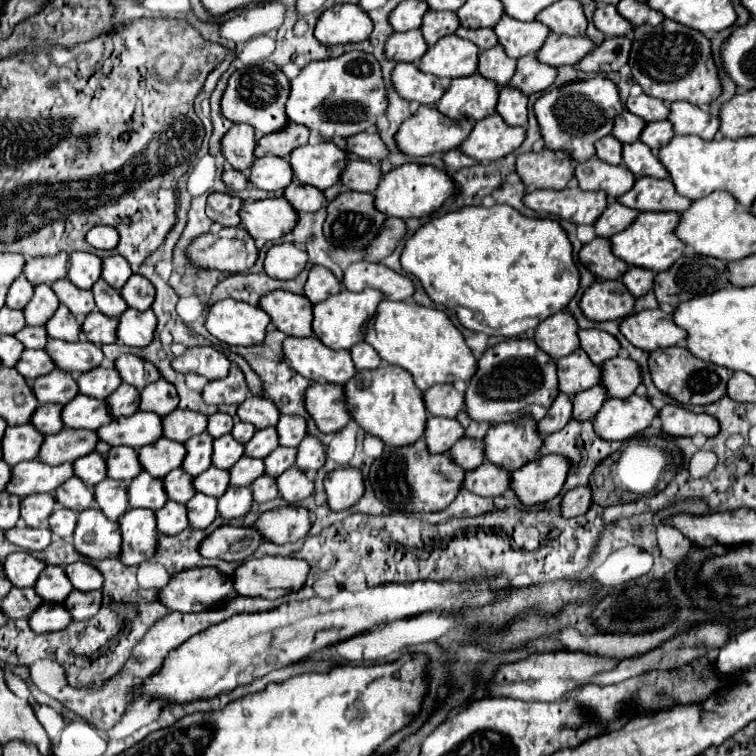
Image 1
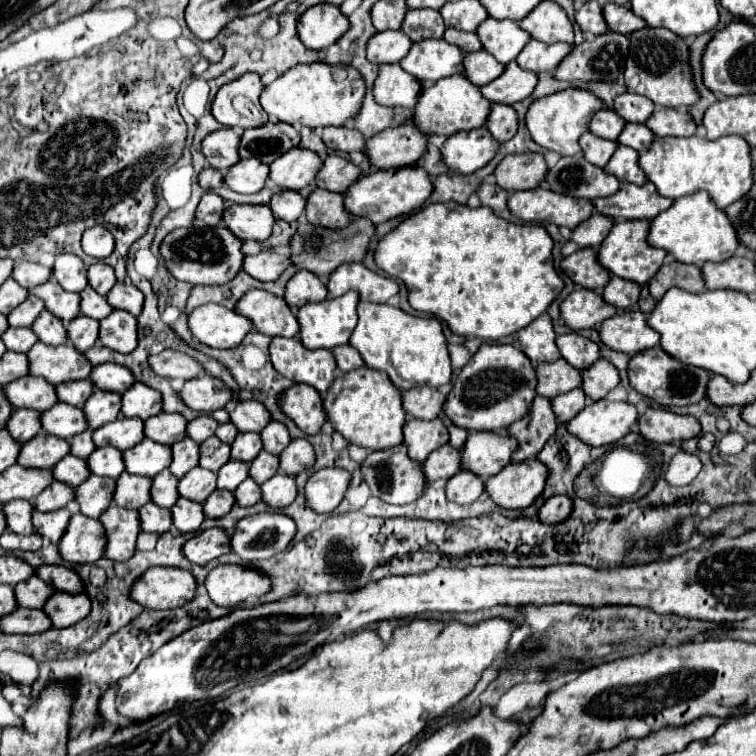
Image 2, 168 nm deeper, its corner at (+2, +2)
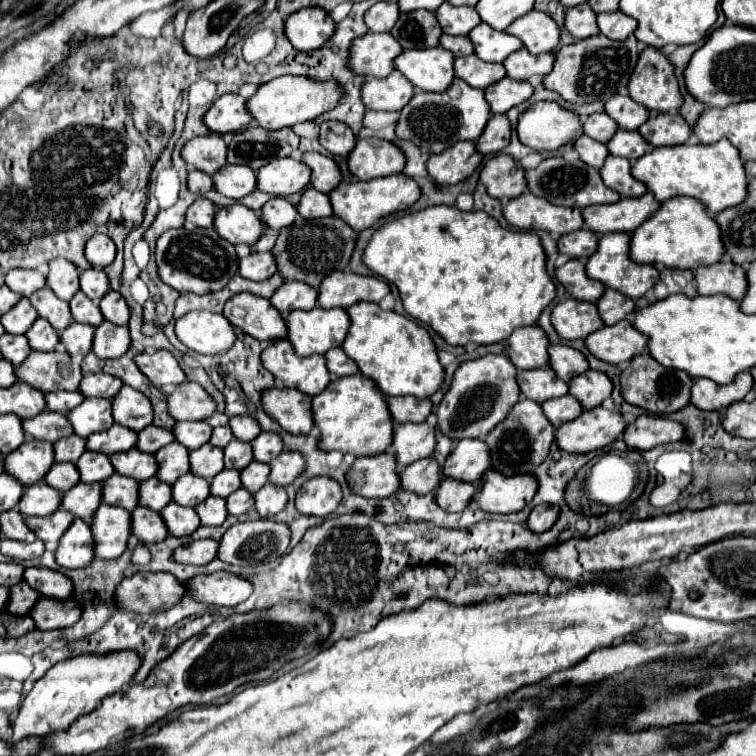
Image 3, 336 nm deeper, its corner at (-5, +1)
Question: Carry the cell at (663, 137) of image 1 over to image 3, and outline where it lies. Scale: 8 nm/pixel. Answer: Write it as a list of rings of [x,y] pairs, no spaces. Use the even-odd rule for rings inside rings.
[[[621,128],[609,140],[607,148],[613,156],[623,156],[623,158],[629,158],[631,162],[635,162],[637,158],[641,158],[645,154],[649,144],[645,144],[645,138],[641,138],[639,130],[623,130]]]

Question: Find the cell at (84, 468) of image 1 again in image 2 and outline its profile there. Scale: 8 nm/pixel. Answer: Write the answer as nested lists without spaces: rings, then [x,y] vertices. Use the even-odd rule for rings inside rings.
[[[74,455],[62,457],[62,461],[58,461],[52,467],[52,477],[56,481],[62,481],[62,483],[70,485],[70,487],[78,487],[88,475],[90,475],[90,471],[88,471],[86,461],[84,459],[78,459]]]

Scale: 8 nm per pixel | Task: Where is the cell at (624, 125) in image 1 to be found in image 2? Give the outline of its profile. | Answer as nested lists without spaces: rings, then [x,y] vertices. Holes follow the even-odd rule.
[[[600,109],[598,113],[594,113],[594,117],[590,119],[588,131],[594,133],[596,137],[602,139],[616,139],[620,135],[620,131],[624,129],[626,121],[622,121],[618,115],[612,113],[612,109]]]

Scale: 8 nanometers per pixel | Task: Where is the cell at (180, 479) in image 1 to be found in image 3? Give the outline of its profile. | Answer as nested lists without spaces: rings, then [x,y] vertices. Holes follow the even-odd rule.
[[[149,478],[139,484],[139,504],[153,510],[163,510],[171,502],[171,486],[159,478]]]

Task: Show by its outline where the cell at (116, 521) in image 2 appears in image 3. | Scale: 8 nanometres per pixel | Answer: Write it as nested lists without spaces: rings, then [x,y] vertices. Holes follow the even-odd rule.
[[[101,504],[91,522],[93,536],[97,538],[97,558],[115,560],[127,550],[131,538],[131,512]]]

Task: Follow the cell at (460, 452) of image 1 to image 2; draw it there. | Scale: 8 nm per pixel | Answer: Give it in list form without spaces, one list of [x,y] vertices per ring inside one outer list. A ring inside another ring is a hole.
[[[450,445],[438,447],[430,453],[430,457],[426,457],[426,461],[422,463],[422,471],[426,483],[434,483],[436,479],[444,479],[447,483],[454,473],[460,471],[460,451]]]

